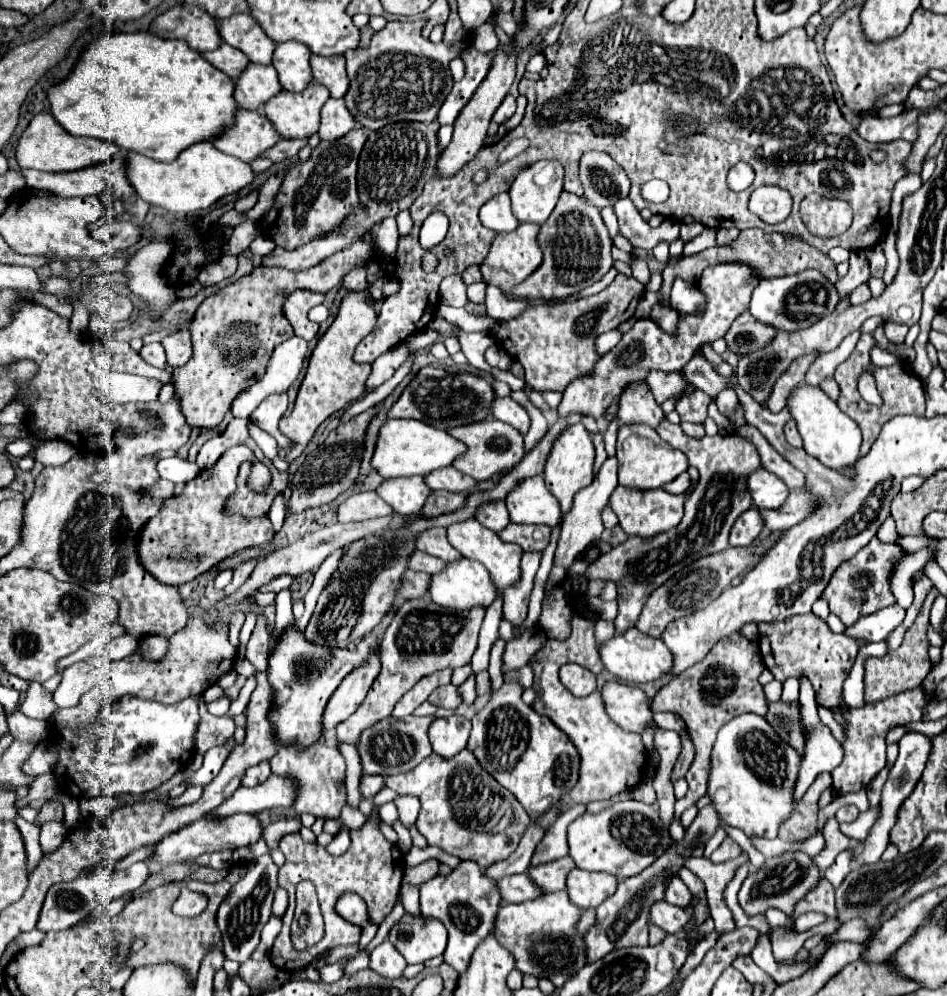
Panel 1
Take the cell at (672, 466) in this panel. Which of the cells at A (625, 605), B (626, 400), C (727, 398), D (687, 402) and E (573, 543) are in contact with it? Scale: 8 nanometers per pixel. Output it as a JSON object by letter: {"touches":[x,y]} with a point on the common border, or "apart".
{"A":{"touches":[672,446]},"B":{"touches":[638,423]},"C":"apart","D":"apart","E":{"touches":[617,469]}}

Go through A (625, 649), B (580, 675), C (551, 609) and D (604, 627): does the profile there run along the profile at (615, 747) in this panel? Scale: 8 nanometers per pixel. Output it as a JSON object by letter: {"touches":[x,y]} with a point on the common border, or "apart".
{"A":{"touches":[600,657]},"B":{"touches":[567,687]},"C":{"touches":[569,626]},"D":{"touches":[595,632]}}

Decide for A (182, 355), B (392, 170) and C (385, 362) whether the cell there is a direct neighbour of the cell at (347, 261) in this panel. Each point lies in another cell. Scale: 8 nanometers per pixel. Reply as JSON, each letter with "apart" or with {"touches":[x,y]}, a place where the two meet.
{"A":{"touches":[191,351]},"B":{"touches":[313,265]},"C":"apart"}

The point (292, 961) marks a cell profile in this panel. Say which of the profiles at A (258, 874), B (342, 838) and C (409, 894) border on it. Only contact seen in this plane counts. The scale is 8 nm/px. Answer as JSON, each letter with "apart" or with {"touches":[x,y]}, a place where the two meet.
{"A":{"touches":[277,876]},"B":{"touches":[341,853]},"C":{"touches":[400,888]}}

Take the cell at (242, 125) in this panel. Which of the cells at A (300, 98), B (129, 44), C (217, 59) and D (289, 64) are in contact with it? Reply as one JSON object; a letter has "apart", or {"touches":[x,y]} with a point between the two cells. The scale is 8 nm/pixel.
{"A":{"touches":[271,122]},"B":{"touches":[227,125]},"C":"apart","D":"apart"}

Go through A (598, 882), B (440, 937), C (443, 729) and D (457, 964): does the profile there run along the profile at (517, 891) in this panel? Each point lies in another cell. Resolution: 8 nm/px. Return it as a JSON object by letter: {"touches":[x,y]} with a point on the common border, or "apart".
{"A":"apart","B":"apart","C":"apart","D":{"touches":[498,892]}}

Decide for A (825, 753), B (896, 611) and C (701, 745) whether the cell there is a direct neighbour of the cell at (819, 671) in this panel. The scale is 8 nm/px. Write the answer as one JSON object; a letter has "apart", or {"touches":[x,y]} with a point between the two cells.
{"A":{"touches":[812,686]},"B":{"touches":[850,637]},"C":{"touches":[761,656]}}

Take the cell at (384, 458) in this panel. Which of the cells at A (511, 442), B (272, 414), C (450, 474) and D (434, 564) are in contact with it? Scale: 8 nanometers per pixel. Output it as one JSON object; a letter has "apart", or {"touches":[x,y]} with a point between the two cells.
{"A":{"touches":[458,441]},"B":"apart","C":{"touches":[436,469]},"D":"apart"}

